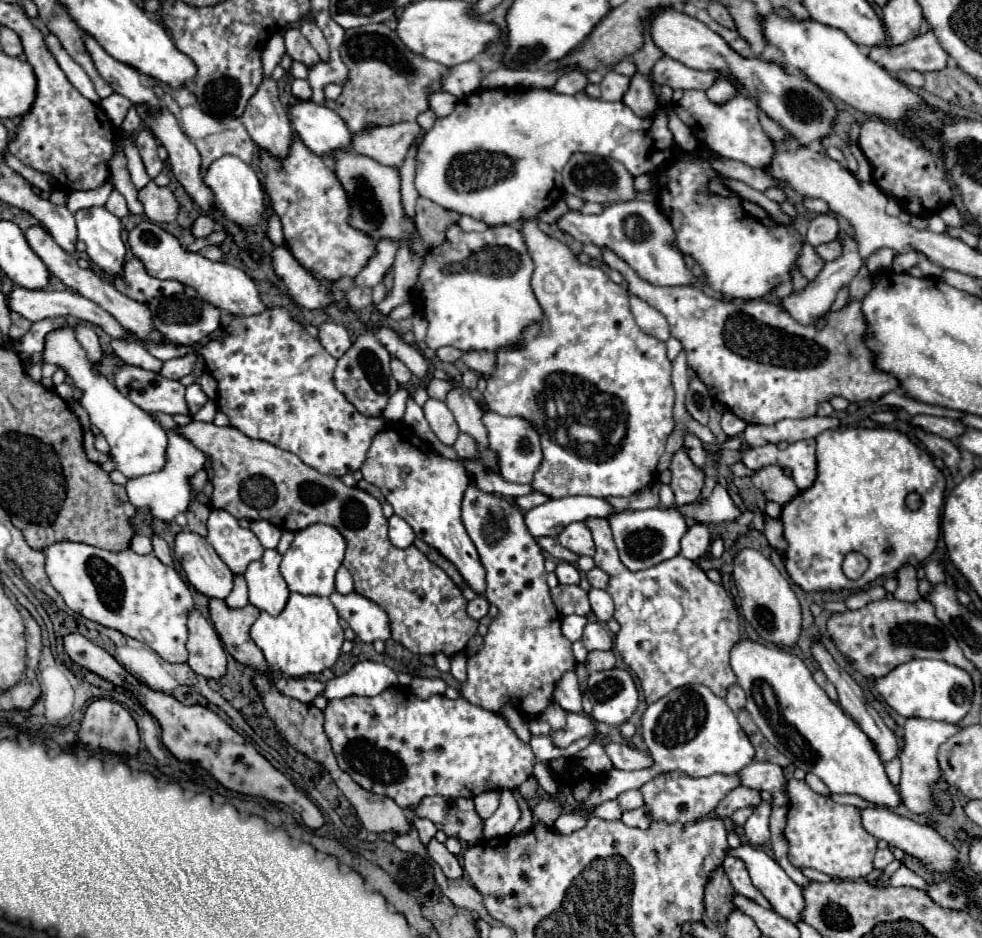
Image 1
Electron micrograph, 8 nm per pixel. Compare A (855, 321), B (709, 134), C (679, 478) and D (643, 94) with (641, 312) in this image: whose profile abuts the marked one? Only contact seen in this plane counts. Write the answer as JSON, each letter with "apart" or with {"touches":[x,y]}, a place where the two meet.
{"A":{"touches":[656,309]},"B":"apart","C":"apart","D":"apart"}

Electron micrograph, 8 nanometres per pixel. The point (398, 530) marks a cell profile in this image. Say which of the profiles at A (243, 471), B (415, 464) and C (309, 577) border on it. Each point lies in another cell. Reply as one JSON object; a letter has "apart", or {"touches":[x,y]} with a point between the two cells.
{"A":{"touches":[391,542]},"B":{"touches":[407,524]},"C":"apart"}

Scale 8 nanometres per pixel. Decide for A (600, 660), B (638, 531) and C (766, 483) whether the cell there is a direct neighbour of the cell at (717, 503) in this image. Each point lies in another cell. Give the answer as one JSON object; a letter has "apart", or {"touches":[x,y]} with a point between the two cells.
{"A":"apart","B":{"touches":[682,514]},"C":"apart"}

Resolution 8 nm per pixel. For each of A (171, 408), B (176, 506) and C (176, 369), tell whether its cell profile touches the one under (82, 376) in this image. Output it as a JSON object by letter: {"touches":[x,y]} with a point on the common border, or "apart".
{"A":{"touches":[131,400]},"B":{"touches":[163,465]},"C":"apart"}

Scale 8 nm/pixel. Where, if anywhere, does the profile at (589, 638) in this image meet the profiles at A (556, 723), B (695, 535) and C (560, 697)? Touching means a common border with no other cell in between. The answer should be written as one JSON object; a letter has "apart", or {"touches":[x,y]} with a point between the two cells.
{"A":"apart","B":"apart","C":"apart"}

